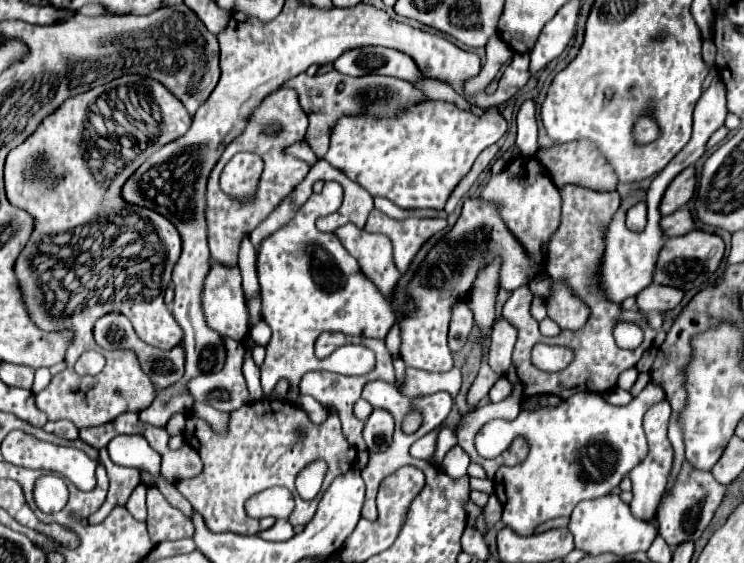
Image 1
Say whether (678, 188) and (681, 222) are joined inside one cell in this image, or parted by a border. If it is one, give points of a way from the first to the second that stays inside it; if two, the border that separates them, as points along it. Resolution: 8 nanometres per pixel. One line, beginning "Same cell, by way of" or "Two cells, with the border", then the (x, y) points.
Two cells, with the border (662, 216), (670, 215), (671, 213), (674, 213), (675, 211), (682, 209), (684, 206), (688, 207)

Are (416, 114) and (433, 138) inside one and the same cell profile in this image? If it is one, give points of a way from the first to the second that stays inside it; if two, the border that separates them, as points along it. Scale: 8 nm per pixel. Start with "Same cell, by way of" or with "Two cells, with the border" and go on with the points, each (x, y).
Same cell, by way of (421, 123), (437, 134)

